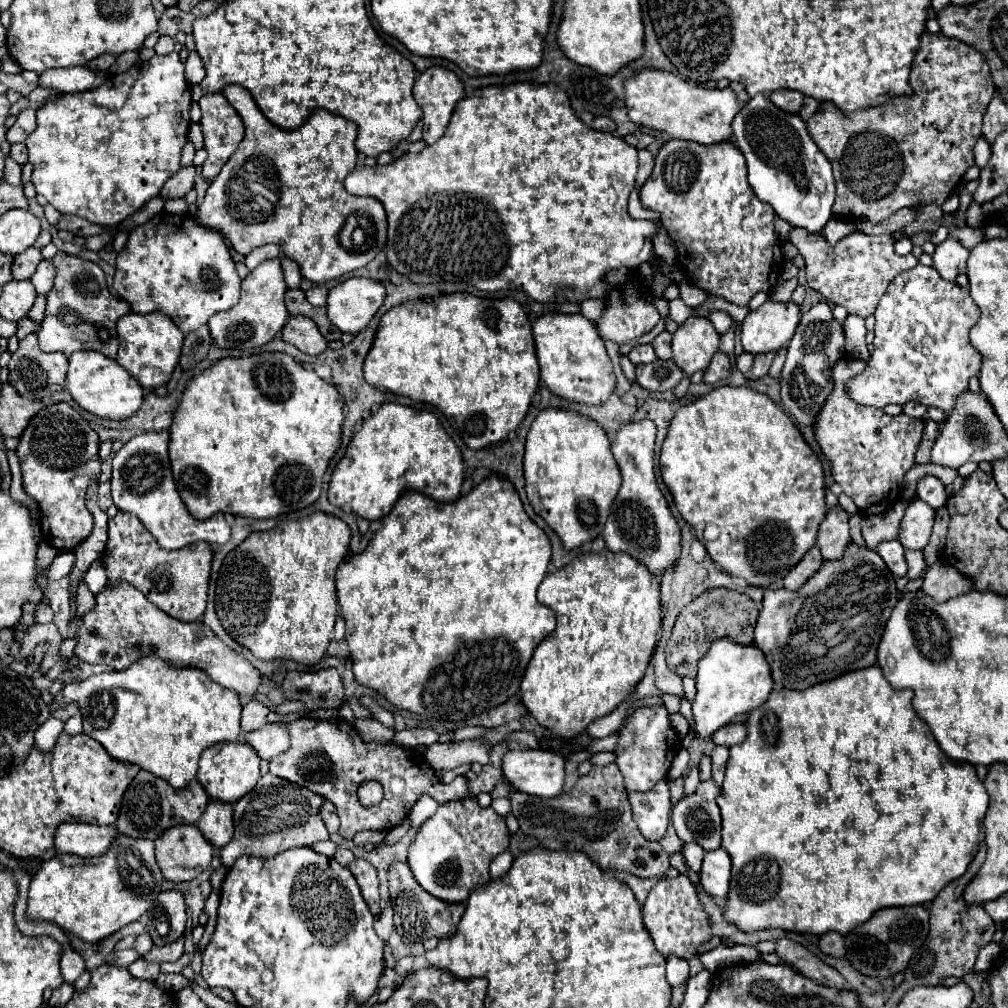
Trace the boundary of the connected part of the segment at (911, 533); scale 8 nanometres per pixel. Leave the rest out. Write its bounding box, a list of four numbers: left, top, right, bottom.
[897,500,935,550]

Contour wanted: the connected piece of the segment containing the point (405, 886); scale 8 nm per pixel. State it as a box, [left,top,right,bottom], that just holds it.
[389,862,465,942]

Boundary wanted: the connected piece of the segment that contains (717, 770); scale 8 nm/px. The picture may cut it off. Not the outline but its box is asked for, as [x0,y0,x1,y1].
[711,746,729,786]

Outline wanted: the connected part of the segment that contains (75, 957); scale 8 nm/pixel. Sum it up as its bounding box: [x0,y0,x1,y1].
[63,948,85,984]

